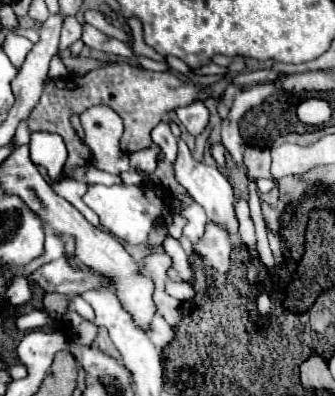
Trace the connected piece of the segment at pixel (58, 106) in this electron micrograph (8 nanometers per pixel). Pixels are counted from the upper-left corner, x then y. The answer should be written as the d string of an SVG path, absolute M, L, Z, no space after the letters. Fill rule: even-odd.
M108 64L96 70L86 72L84 76L66 76L56 80L48 80L44 84L44 94L42 100L38 102L38 106L32 110L30 118L28 118L28 128L30 130L46 130L46 132L56 132L62 138L68 138L66 146L68 146L68 160L62 168L62 176L70 178L70 172L74 168L82 168L88 166L92 162L92 150L88 144L82 142L82 138L76 134L76 130L72 128L70 116L72 114L82 114L86 108L90 106L110 106L124 122L124 134L120 138L120 150L122 152L138 152L144 148L152 146L150 140L150 130L160 122L160 118L168 112L174 110L178 106L186 106L194 100L202 100L206 98L210 92L214 92L216 96L222 94L222 90L226 88L228 80L220 80L218 84L210 86L208 90L192 84L186 78L180 78L172 72L148 72L130 64Z

